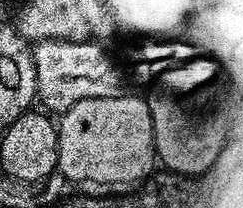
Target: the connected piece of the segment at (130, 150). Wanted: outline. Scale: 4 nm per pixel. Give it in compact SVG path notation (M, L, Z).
M128 92L112 98L90 98L62 111L57 122L58 173L71 182L135 182L146 179L157 155L146 101Z

